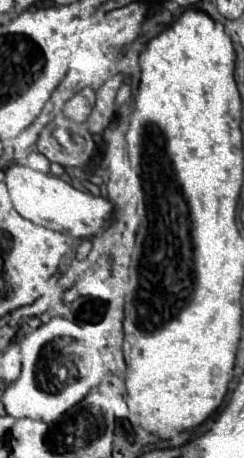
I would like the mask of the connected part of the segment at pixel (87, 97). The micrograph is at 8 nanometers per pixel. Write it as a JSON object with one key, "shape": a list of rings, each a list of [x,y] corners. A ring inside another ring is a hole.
{"shape":[[[85,87],[63,105],[63,113],[73,121],[83,123],[87,119],[87,113],[93,109],[93,105],[95,105],[95,91],[91,87]]]}

